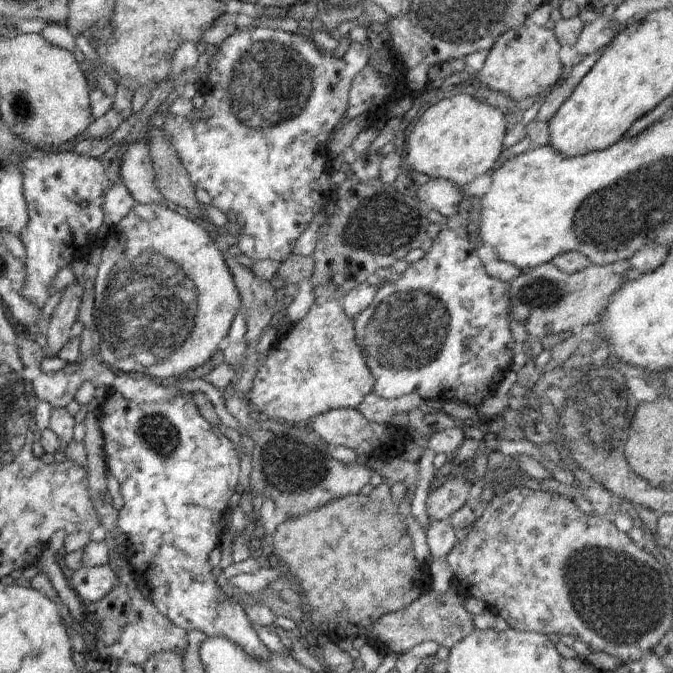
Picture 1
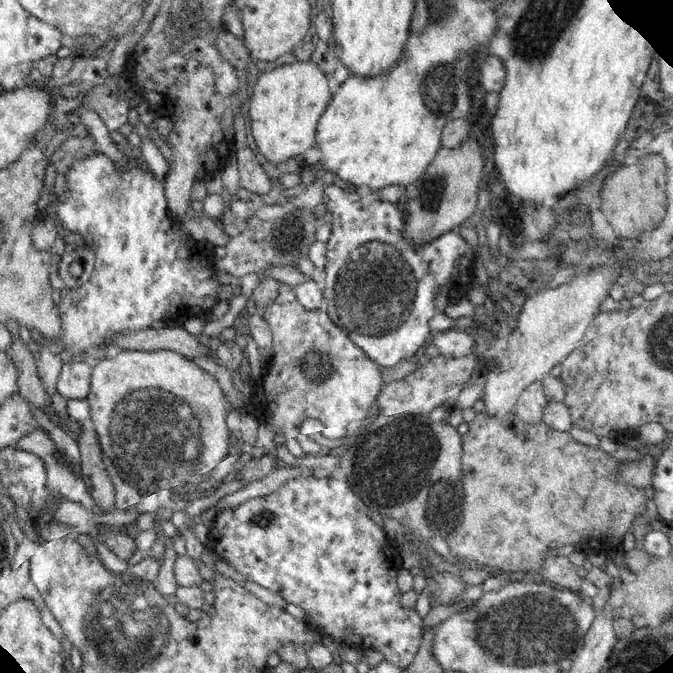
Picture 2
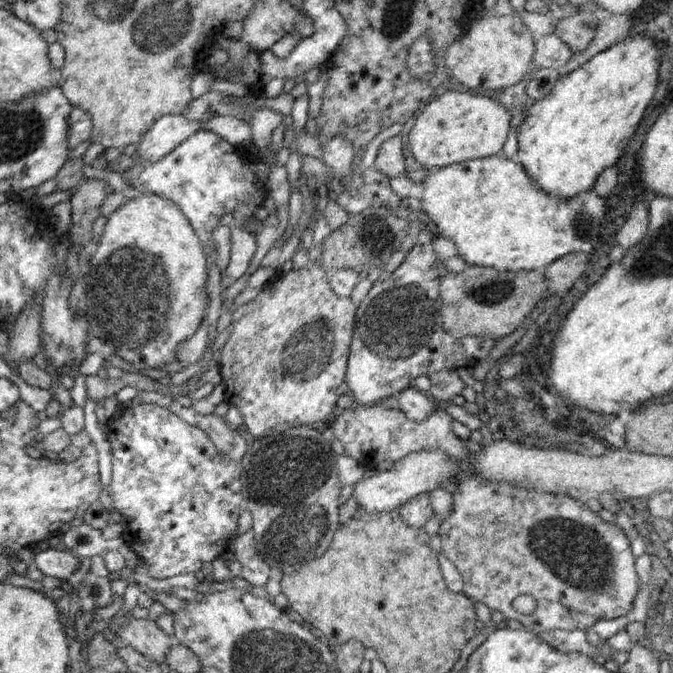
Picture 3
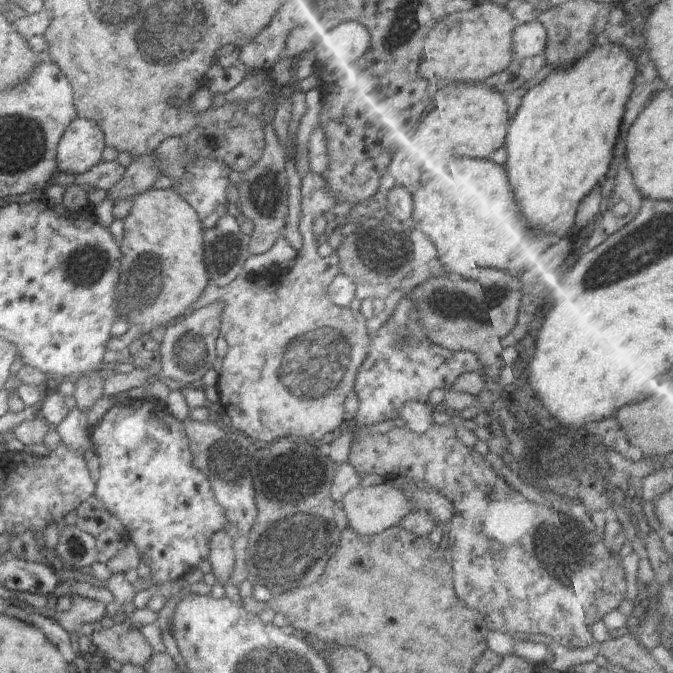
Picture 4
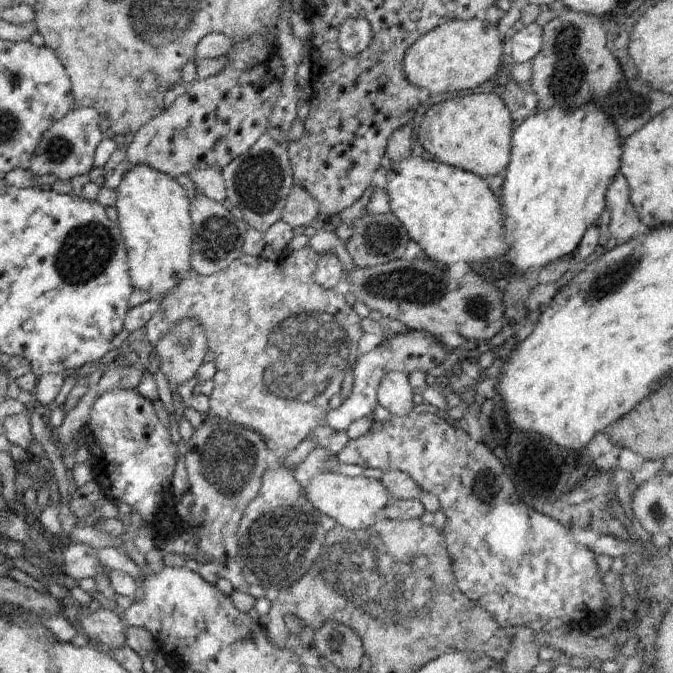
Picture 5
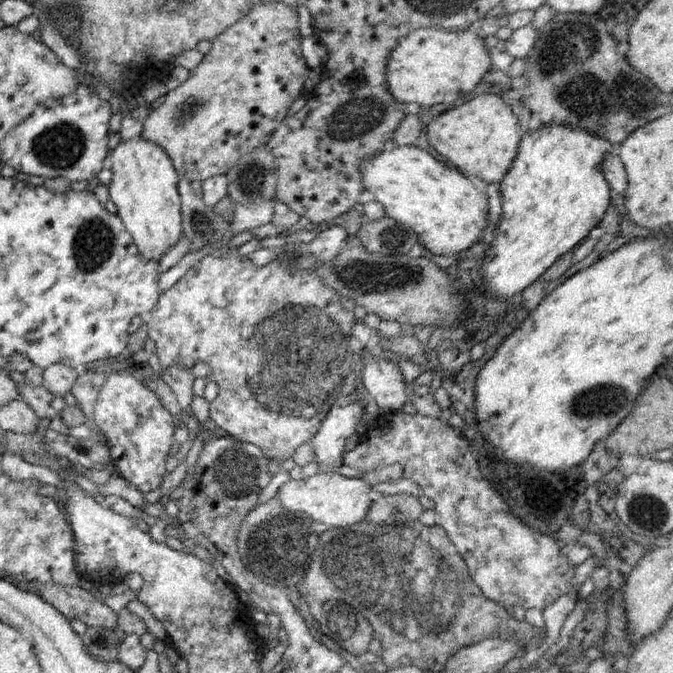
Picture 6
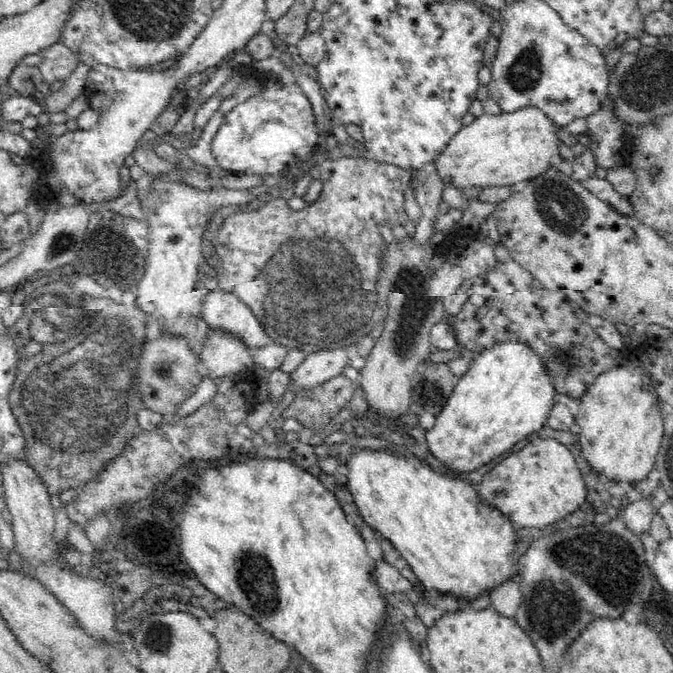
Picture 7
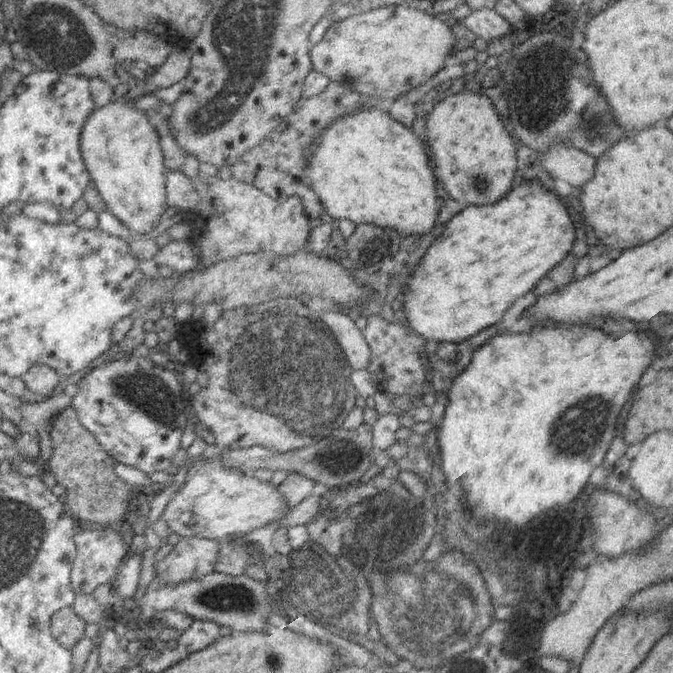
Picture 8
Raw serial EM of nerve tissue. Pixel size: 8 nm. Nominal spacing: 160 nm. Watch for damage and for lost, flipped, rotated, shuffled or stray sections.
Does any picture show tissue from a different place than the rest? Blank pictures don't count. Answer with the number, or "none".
none

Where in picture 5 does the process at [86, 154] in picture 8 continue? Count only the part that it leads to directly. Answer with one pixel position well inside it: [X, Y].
[154, 211]

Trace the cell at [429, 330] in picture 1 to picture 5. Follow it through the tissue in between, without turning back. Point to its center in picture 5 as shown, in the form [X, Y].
[411, 351]

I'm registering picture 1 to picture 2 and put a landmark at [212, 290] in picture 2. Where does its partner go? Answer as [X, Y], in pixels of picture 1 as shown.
[283, 222]

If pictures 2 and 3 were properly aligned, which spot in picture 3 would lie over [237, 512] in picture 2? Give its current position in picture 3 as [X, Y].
[145, 414]

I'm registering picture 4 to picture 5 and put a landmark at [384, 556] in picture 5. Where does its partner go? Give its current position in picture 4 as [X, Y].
[389, 567]

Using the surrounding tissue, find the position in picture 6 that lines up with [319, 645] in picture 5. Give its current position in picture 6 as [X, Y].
[330, 636]

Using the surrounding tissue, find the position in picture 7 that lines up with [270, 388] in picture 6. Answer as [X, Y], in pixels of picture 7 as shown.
[289, 272]

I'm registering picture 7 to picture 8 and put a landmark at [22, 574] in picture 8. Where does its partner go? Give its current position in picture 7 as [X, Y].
[114, 23]

